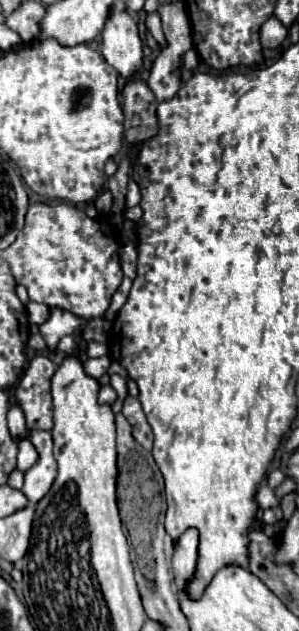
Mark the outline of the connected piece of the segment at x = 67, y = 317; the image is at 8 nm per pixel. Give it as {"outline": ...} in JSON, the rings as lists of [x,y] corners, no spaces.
{"outline":[[[52,307],[50,309],[50,317],[40,325],[40,333],[46,339],[48,347],[56,349],[58,341],[64,335],[72,335],[82,323],[84,323],[84,319],[78,319],[70,311],[62,311],[58,307]]]}

